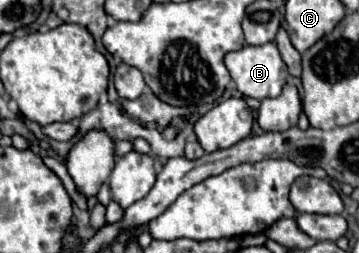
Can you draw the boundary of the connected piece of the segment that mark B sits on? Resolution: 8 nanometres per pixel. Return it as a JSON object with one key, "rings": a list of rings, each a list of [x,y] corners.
{"rings":[[[274,42],[262,44],[262,46],[244,46],[242,50],[236,52],[228,52],[226,58],[226,68],[238,88],[238,92],[242,96],[250,96],[256,100],[264,100],[264,98],[276,98],[282,92],[282,86],[288,80],[288,68],[280,58],[280,52],[276,48]]]}

